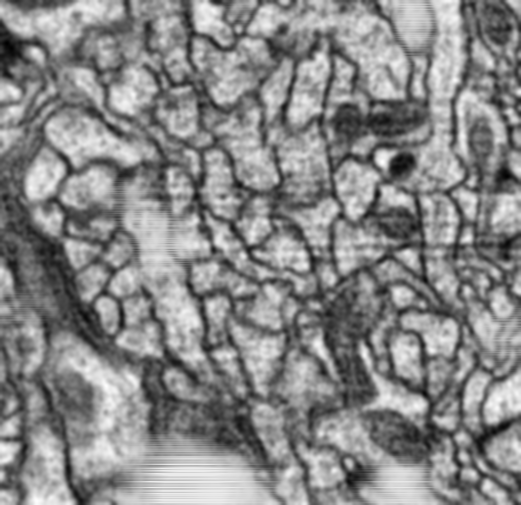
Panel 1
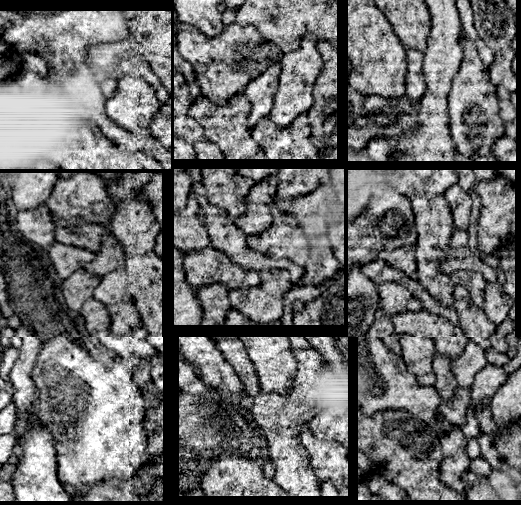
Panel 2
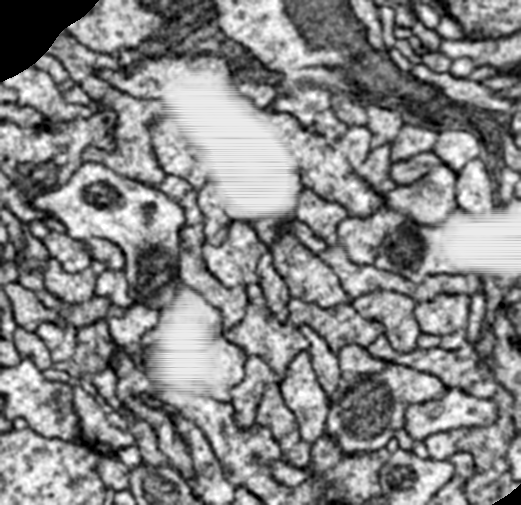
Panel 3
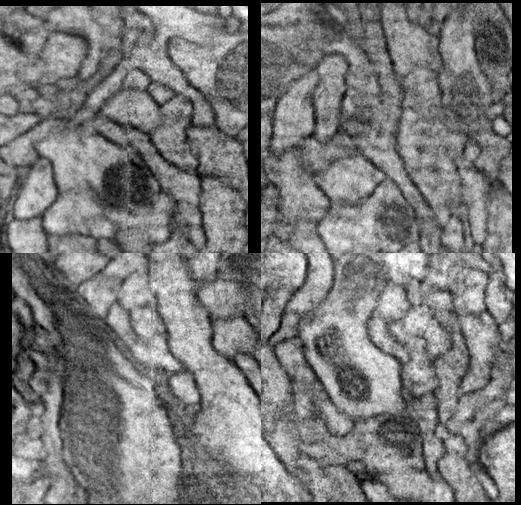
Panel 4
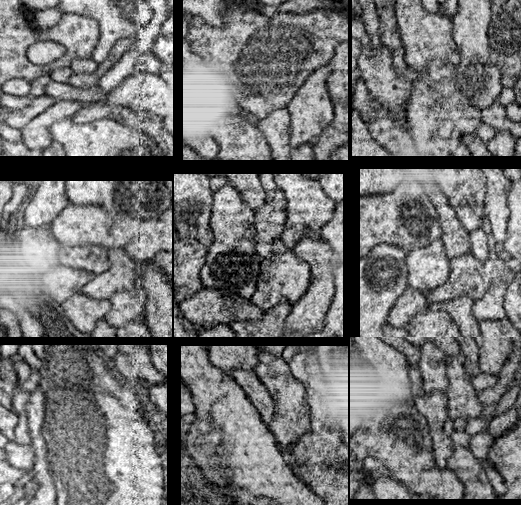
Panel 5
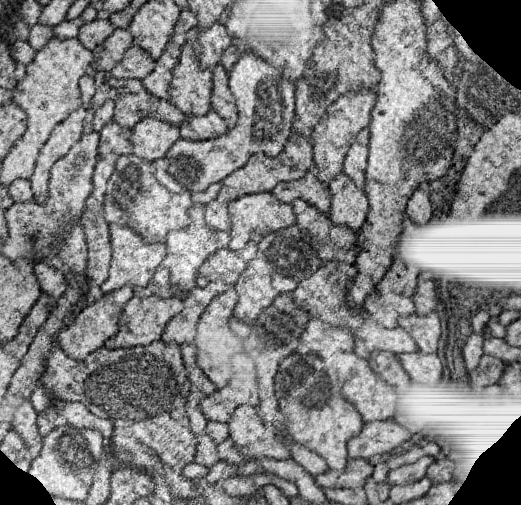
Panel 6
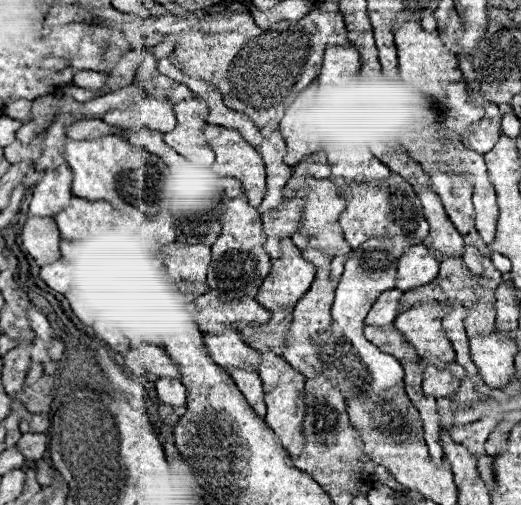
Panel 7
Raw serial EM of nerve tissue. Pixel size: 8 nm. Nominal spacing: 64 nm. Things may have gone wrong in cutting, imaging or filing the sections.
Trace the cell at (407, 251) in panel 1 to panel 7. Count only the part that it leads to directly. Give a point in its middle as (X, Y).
(417, 269)

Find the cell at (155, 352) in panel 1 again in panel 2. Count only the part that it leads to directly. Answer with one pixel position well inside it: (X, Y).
(129, 343)

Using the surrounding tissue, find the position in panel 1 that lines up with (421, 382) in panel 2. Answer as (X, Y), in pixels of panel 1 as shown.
(411, 388)

